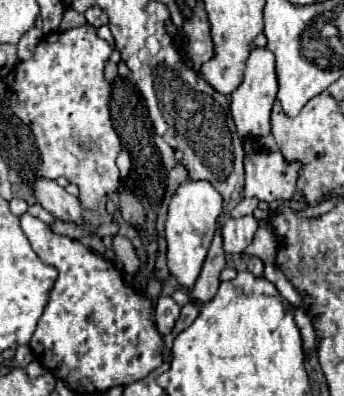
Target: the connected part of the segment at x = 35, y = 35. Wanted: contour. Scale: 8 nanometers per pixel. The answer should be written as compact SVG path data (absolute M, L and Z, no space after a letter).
M31 28L17 44L17 56L19 56L19 62L25 62L33 56L33 50L37 46L37 42L43 38L43 32L39 28Z

